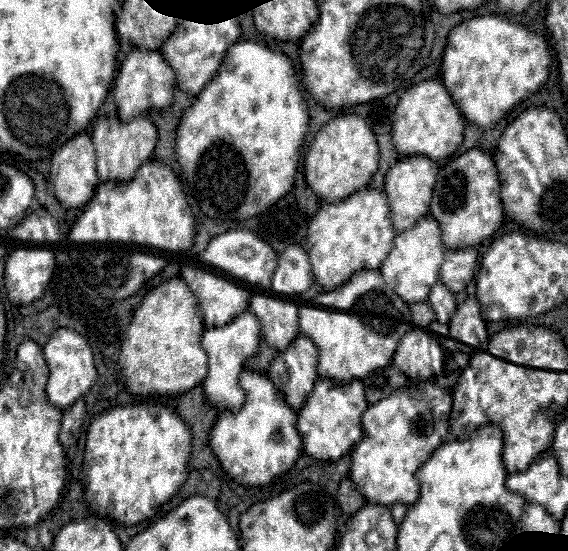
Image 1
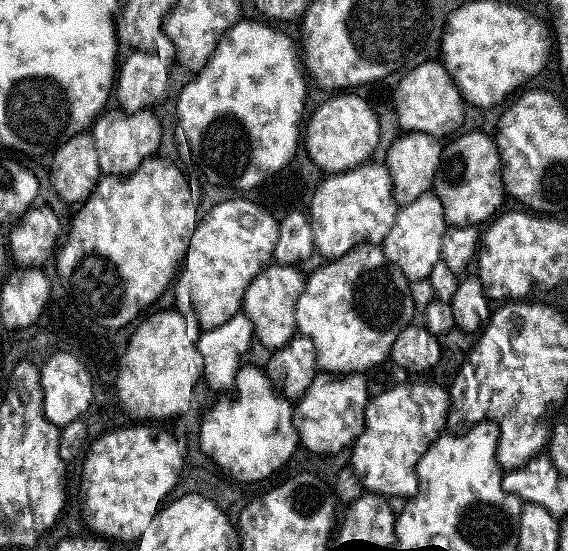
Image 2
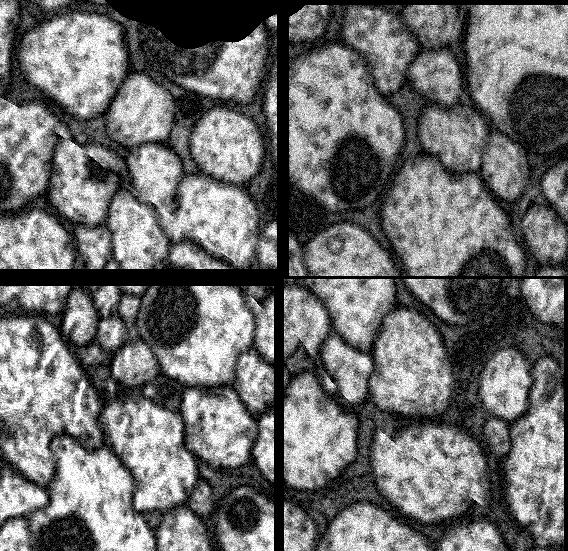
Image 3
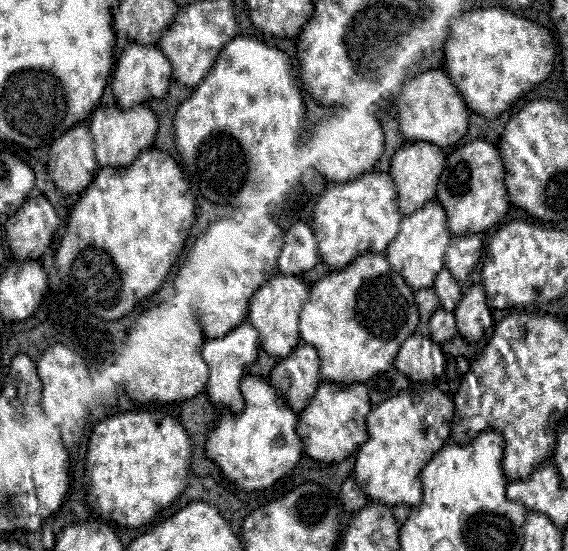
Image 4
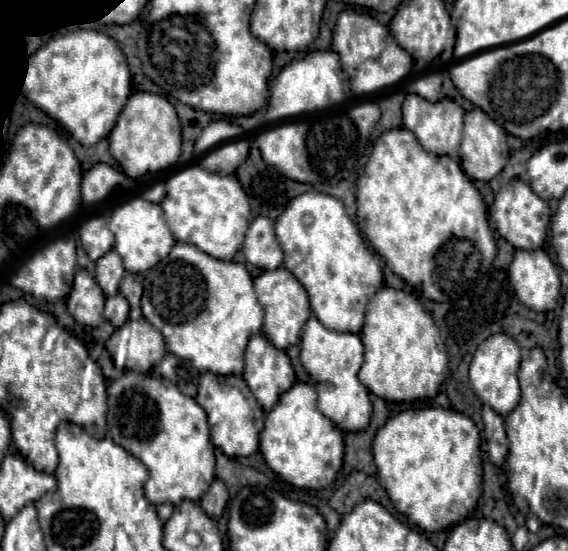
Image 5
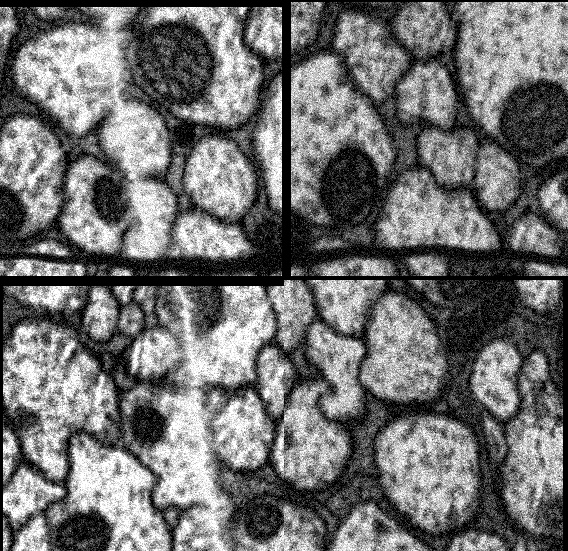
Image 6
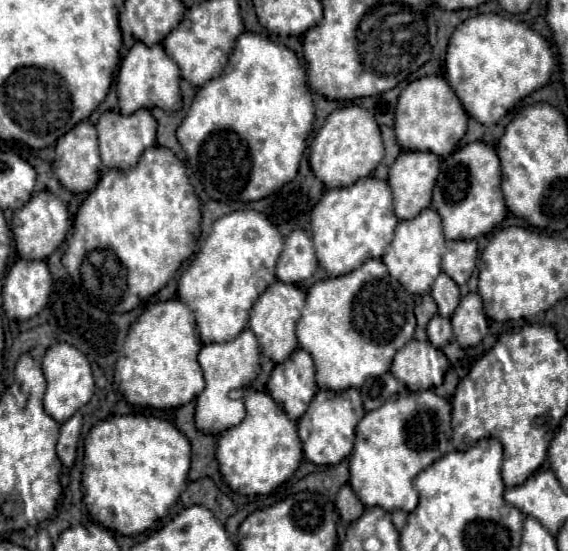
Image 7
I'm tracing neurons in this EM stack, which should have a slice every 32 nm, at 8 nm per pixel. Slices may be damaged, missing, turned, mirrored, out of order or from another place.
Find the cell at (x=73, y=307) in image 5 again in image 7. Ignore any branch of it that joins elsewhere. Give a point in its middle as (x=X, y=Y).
(x=470, y=326)

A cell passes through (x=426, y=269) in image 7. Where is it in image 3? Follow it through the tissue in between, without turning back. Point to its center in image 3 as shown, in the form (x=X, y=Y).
(x=137, y=242)

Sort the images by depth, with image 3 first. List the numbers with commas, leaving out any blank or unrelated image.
3, 2, 4, 1, 6, 7, 5

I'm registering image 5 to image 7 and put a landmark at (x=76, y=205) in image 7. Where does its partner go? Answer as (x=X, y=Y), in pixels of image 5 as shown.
(x=485, y=193)

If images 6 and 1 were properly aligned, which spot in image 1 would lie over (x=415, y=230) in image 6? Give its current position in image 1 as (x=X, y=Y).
(x=154, y=228)

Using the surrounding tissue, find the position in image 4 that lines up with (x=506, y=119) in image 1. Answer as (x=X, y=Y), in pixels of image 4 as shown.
(x=511, y=110)

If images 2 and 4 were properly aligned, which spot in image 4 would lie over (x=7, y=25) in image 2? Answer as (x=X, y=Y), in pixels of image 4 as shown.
(x=4, y=17)

